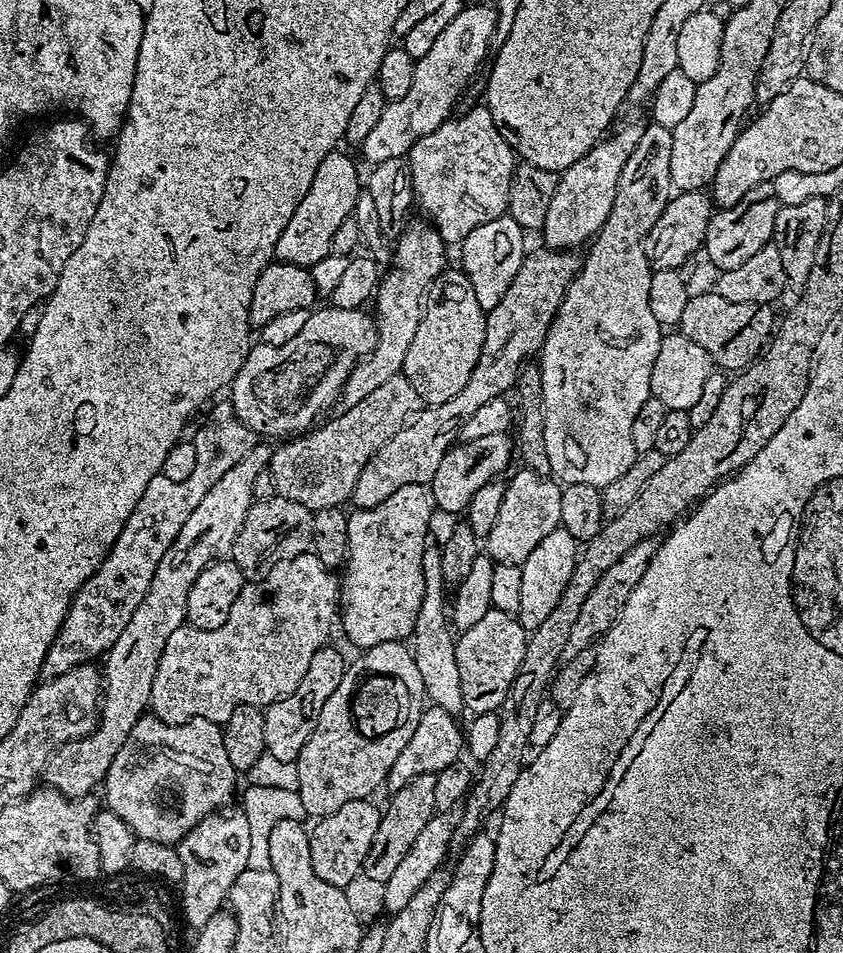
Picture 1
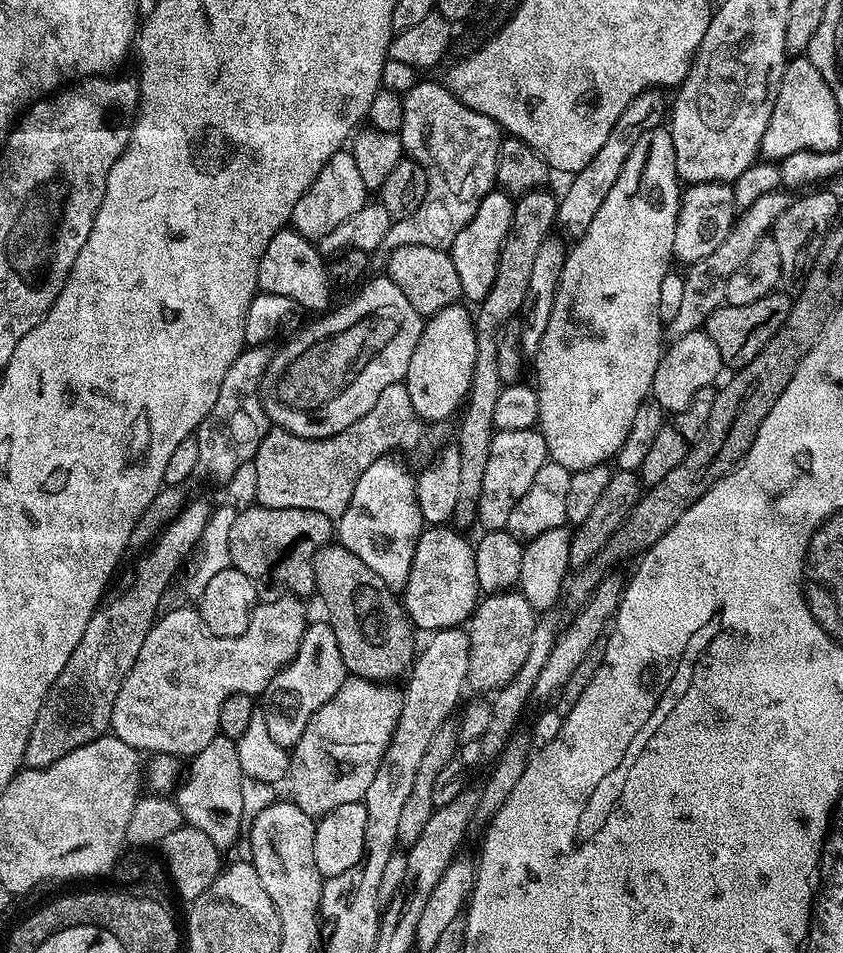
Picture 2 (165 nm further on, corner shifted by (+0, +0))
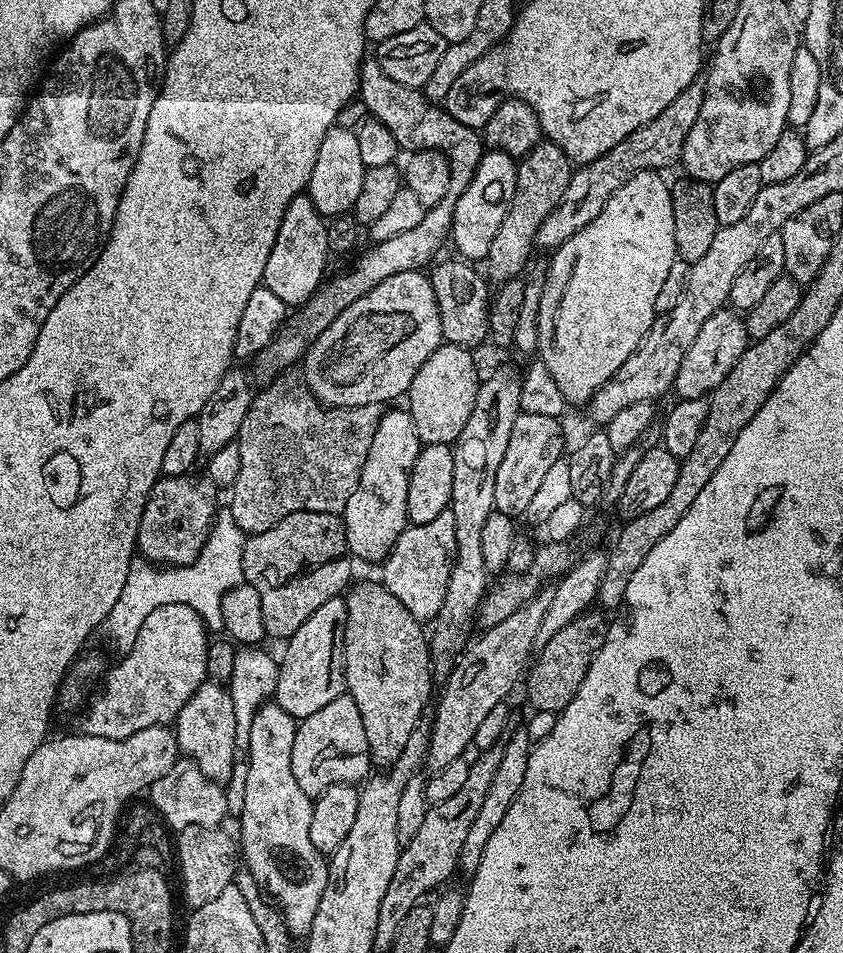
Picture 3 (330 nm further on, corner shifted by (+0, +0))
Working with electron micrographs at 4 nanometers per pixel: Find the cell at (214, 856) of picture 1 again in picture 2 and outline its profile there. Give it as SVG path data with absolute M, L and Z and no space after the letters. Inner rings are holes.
M217 734L198 755L191 757L192 769L189 772L187 769L186 779L179 785L174 796L183 823L187 827L202 830L202 834L206 834L210 842L214 842L214 846L221 850L227 850L232 843L233 847L241 839L240 824L245 823L242 814L244 774L239 768L236 745L237 741Z

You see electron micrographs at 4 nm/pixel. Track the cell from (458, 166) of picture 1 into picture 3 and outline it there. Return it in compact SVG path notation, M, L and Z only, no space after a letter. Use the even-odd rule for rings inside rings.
M375 58L365 59L364 65L360 67L358 100L359 103L364 103L364 108L368 111L365 113L371 119L382 122L382 126L386 126L386 130L394 134L405 153L433 148L444 154L452 171L448 196L442 198L442 202L438 202L433 208L427 209L418 226L406 230L403 234L397 234L395 238L377 240L371 245L373 248L366 252L361 251L355 257L357 260L345 272L340 272L333 280L331 277L321 284L320 289L305 304L299 305L297 312L300 313L297 316L295 313L280 329L276 339L270 342L270 346L266 346L266 350L254 357L254 376L257 381L271 382L277 376L287 373L291 364L299 365L318 334L322 334L322 330L326 330L326 326L330 326L330 322L334 322L334 318L338 318L338 314L342 314L342 310L346 310L350 302L358 302L362 294L374 290L378 282L386 282L386 278L394 274L423 269L423 264L431 265L437 259L436 251L446 244L452 230L452 215L456 205L453 198L460 196L466 186L470 186L470 178L474 178L474 170L478 170L478 162L486 151L486 145L477 129L462 126L461 120L454 119L439 103L429 100L423 91L402 86L402 82L394 82L394 78L383 76Z

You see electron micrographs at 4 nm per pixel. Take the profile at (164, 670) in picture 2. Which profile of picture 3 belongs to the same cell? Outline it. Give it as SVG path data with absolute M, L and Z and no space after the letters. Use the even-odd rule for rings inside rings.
M181 604L158 606L142 622L131 650L119 657L120 664L107 669L102 680L104 689L84 716L83 731L98 738L121 740L146 730L146 726L171 725L194 690L205 683L209 643L209 629L193 608Z

